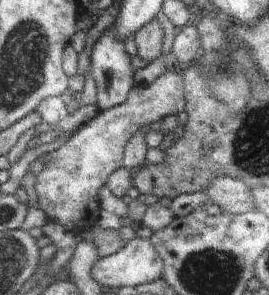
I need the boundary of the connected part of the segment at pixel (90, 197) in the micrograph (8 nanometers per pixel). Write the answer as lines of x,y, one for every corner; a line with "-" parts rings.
173,70
166,71
150,84
135,84
122,104
111,109
99,110
91,121
81,125
69,140
49,154
42,171
37,175
35,190
39,209
46,213
48,221
63,226
73,234
94,228
100,209
99,190
106,184
112,172
123,166
123,150
132,134
147,124
158,122
169,114
176,115
183,110
185,110
184,79

